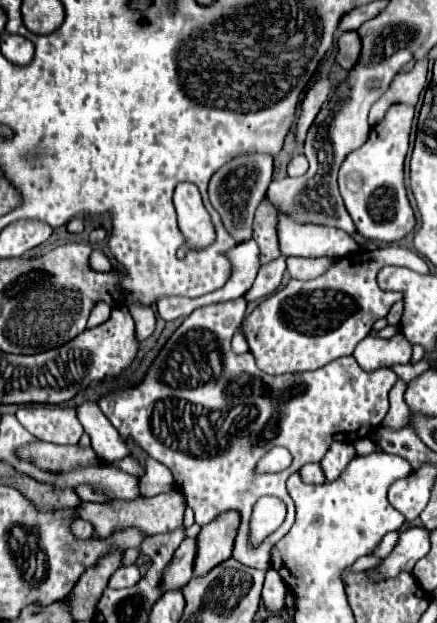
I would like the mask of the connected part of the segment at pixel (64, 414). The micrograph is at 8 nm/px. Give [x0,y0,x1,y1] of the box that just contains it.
[16,407,84,445]

